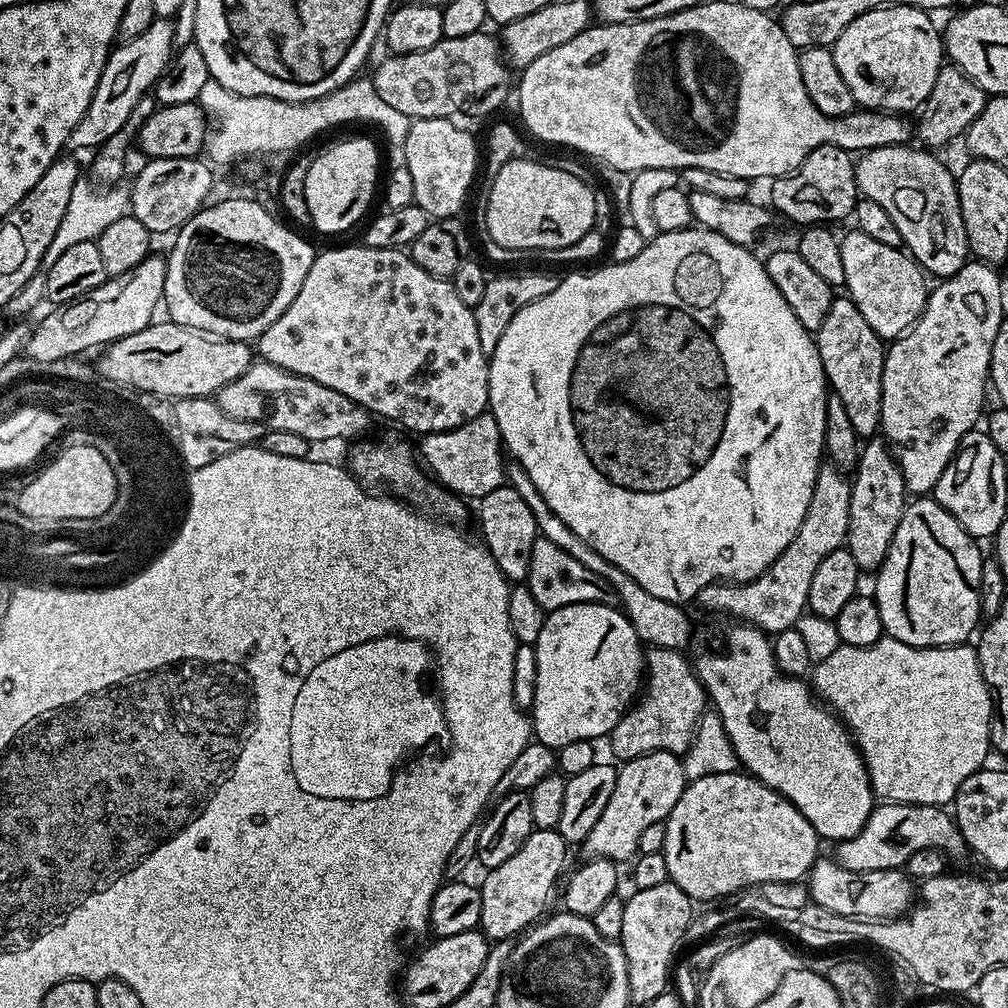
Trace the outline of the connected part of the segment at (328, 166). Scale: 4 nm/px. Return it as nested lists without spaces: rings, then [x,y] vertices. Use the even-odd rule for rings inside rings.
[[[356,136],[341,144],[332,144],[321,156],[312,156],[312,165],[306,174],[306,206],[310,210],[311,227],[320,232],[344,232],[352,228],[360,219],[365,219],[364,211],[372,204],[372,195],[377,195],[376,179],[380,176],[380,152],[372,140]]]

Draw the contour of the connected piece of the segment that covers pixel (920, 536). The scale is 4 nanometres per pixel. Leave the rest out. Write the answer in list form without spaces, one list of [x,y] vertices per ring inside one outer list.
[[[933,497],[913,499],[905,507],[890,550],[874,576],[874,599],[885,633],[915,648],[951,648],[965,643],[982,620],[980,579],[985,557],[980,556],[976,544]]]

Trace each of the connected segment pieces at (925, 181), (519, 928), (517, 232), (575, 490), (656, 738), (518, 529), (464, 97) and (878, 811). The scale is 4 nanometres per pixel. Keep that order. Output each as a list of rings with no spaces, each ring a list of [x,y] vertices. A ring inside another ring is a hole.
[[[908,144],[882,146],[863,153],[855,161],[856,186],[863,199],[878,202],[890,214],[890,222],[898,226],[903,247],[925,273],[936,278],[953,276],[970,259],[956,176],[936,157],[939,155],[920,146],[912,147]]]
[[[556,828],[535,829],[530,838],[522,842],[522,850],[518,850],[518,854],[506,858],[502,866],[487,869],[483,873],[484,884],[479,885],[482,894],[479,931],[483,932],[489,941],[512,940],[519,937],[545,915],[544,907],[547,906],[552,891],[555,888],[557,891],[558,881],[565,871],[564,859],[567,858],[568,851],[568,841],[562,838],[562,834]]]
[[[529,158],[527,160],[511,160],[506,162],[506,166],[502,166],[502,170],[498,170],[496,176],[491,177],[490,185],[488,188],[488,205],[484,208],[484,224],[488,227],[487,239],[498,246],[506,247],[508,249],[516,249],[522,251],[525,254],[531,253],[531,248],[537,248],[537,250],[543,250],[546,248],[558,248],[570,246],[574,242],[578,242],[580,238],[588,231],[594,228],[596,222],[596,202],[595,191],[593,186],[588,185],[587,179],[580,179],[574,174],[567,173],[566,170],[562,170],[552,164],[539,164],[535,158]]]
[[[699,226],[683,228],[677,232],[659,233],[654,239],[645,243],[642,254],[638,254],[638,258],[630,258],[630,262],[621,264],[605,263],[605,268],[600,268],[597,272],[588,272],[585,276],[576,272],[573,276],[566,277],[565,280],[561,279],[556,288],[550,290],[550,294],[522,306],[522,310],[514,314],[510,326],[506,326],[506,334],[502,334],[502,339],[498,341],[496,349],[491,352],[488,361],[488,408],[494,422],[498,422],[498,430],[504,440],[507,455],[525,468],[526,474],[537,486],[539,494],[546,500],[546,505],[554,514],[558,514],[558,518],[562,518],[562,522],[566,522],[566,526],[570,526],[570,530],[574,530],[574,534],[578,534],[578,538],[582,538],[582,542],[586,542],[586,546],[598,550],[598,554],[602,554],[606,562],[614,562],[618,570],[630,574],[630,578],[634,578],[638,586],[650,590],[654,598],[661,598],[662,601],[674,602],[681,606],[687,604],[688,601],[689,603],[695,601],[697,594],[707,585],[720,581],[744,583],[760,576],[769,568],[770,563],[774,562],[778,554],[790,544],[794,534],[806,518],[806,510],[814,494],[814,482],[822,467],[820,456],[825,455],[824,431],[826,430],[826,406],[830,389],[828,381],[824,378],[822,358],[816,349],[816,341],[813,333],[806,331],[802,322],[794,318],[794,310],[786,306],[786,298],[782,298],[778,286],[770,282],[770,274],[765,261],[761,257],[759,260],[752,251],[751,247],[730,242],[730,238],[722,238],[722,234]]]
[[[648,648],[642,691],[610,733],[612,752],[617,756],[615,759],[620,762],[633,760],[647,752],[687,752],[705,711],[704,685],[696,677],[695,667],[690,660],[675,648]]]
[[[511,486],[490,490],[490,494],[480,497],[478,507],[480,507],[481,532],[479,535],[482,537],[484,547],[494,558],[498,570],[509,582],[527,581],[530,570],[530,550],[534,550],[534,542],[538,538],[530,507]]]
[[[481,30],[474,34],[466,34],[466,38],[450,38],[449,40],[442,39],[434,46],[430,46],[430,50],[418,50],[418,54],[395,54],[385,55],[385,60],[376,68],[376,73],[370,76],[374,90],[378,90],[378,98],[387,105],[392,106],[401,114],[406,114],[412,120],[429,120],[430,118],[445,118],[459,117],[459,112],[464,116],[484,116],[487,112],[492,112],[495,108],[500,108],[504,104],[504,99],[508,96],[508,72],[510,73],[509,65],[506,63],[506,57],[502,51],[502,45],[495,35],[487,36],[487,31]]]
[[[880,802],[873,807],[870,818],[854,838],[839,841],[835,845],[834,859],[841,868],[869,872],[870,870],[903,869],[907,865],[910,854],[918,854],[918,850],[936,848],[949,857],[965,851],[964,839],[956,828],[956,821],[948,816],[943,807],[922,806],[921,804],[893,804]]]

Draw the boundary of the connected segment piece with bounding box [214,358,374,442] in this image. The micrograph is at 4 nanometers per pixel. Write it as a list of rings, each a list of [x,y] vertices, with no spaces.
[[[263,358],[253,362],[242,375],[234,378],[234,382],[222,386],[222,390],[214,397],[214,403],[232,418],[246,418],[250,422],[258,422],[265,430],[286,430],[293,434],[302,434],[302,438],[309,442],[340,439],[352,442],[363,437],[367,433],[364,431],[371,426],[372,420],[374,421],[373,413],[367,412],[361,404],[354,402],[354,398],[346,398],[346,394],[338,394],[338,390],[322,386],[322,382],[314,382],[310,378],[302,378],[298,374],[282,370]]]

